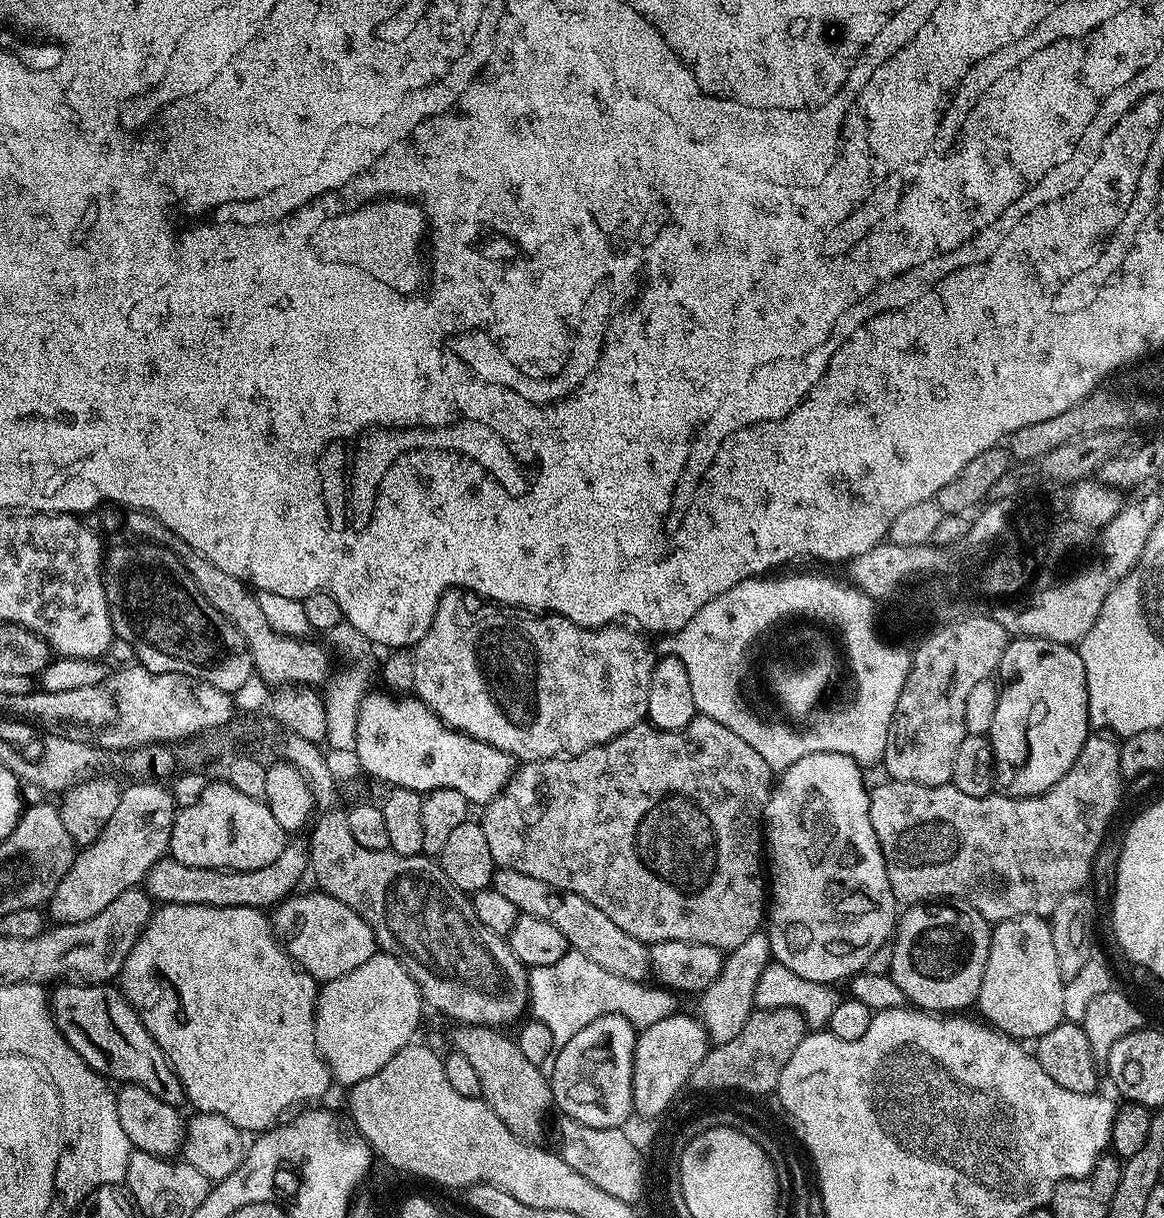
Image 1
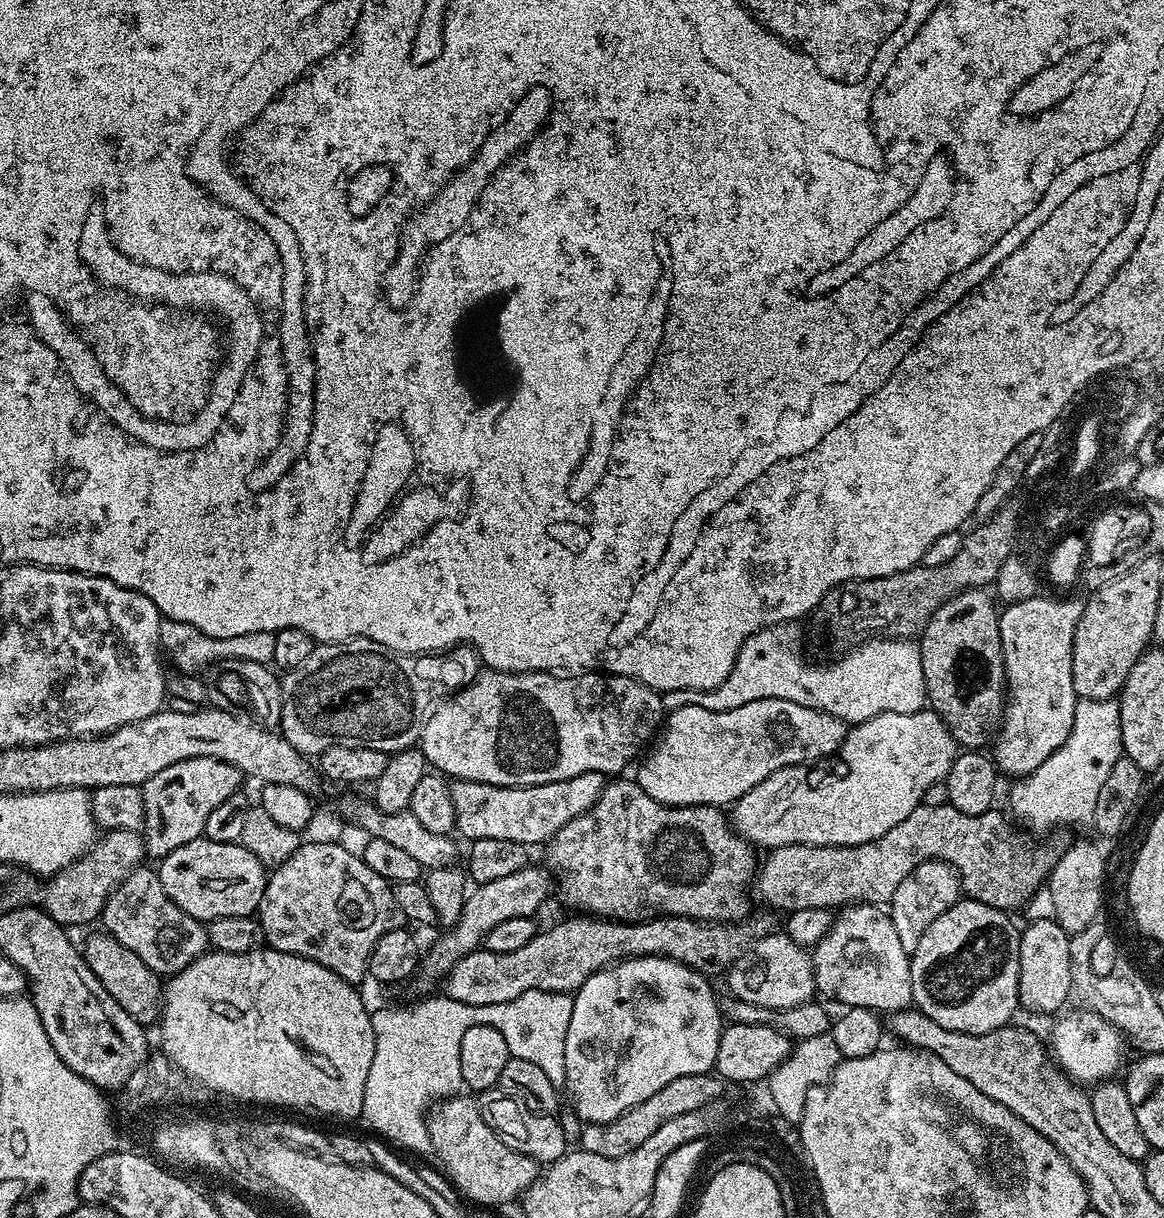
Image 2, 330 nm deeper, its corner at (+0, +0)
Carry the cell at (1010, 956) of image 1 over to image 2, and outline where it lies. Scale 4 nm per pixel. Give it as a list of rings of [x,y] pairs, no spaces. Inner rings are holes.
[[[1034,920],[1027,925],[1028,929],[1020,932],[1020,969],[1018,970],[1018,994],[1020,1008],[1029,1008],[1032,1012],[1059,1013],[1065,1007],[1069,994],[1073,991],[1070,972],[1070,940],[1069,933],[1058,926],[1058,922],[1051,920]]]

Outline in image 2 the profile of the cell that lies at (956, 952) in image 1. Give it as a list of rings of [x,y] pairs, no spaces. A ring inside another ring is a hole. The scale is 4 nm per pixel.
[[[962,898],[946,914],[938,914],[930,922],[926,934],[910,954],[912,1004],[926,1018],[962,1034],[990,1034],[990,1030],[1009,1027],[1012,1015],[1020,1008],[1018,970],[1020,969],[1020,932],[1002,908],[986,906],[977,900]]]

